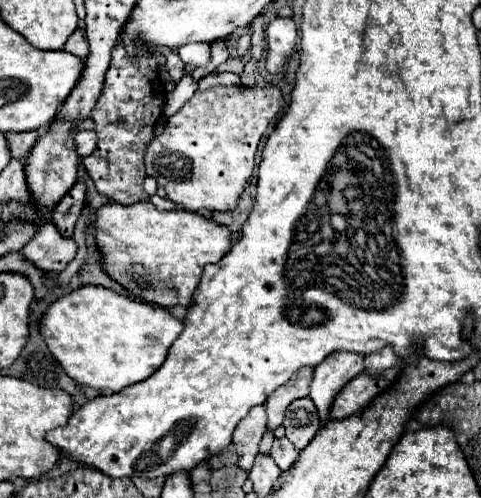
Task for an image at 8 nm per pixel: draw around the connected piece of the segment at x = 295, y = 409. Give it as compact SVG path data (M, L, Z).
M302 397L294 401L284 417L286 437L292 441L296 449L304 449L310 439L320 431L322 421L318 419L318 411L314 403L310 403L310 397Z

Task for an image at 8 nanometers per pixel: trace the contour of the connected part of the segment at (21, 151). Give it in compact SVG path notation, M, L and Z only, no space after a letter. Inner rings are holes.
M24 131L24 133L8 133L6 143L10 149L10 157L24 161L32 149L32 145L38 139L38 131Z

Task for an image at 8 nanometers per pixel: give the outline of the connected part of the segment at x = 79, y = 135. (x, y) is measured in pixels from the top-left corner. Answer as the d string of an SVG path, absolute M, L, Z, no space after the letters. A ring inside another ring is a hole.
M76 131L74 133L74 147L80 157L86 157L94 151L96 147L96 135L94 131Z

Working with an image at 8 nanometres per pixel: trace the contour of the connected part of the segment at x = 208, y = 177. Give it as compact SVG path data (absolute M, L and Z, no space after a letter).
M210 87L206 91L196 91L184 107L164 119L164 131L156 135L146 145L146 175L154 177L160 187L166 189L166 195L176 205L190 211L230 211L236 207L240 193L248 185L248 179L254 169L256 147L282 109L282 93L278 87Z

